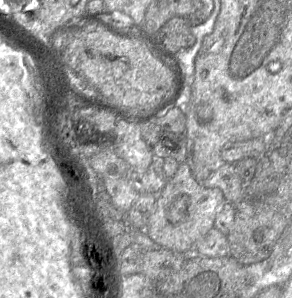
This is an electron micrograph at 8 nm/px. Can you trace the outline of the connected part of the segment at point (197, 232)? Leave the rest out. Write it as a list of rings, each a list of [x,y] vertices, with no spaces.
[[[186,162],[179,164],[175,175],[168,179],[157,194],[155,208],[149,218],[145,232],[149,238],[163,249],[181,254],[194,253],[195,243],[214,228],[218,209],[225,203],[220,189],[206,188],[194,178]]]

